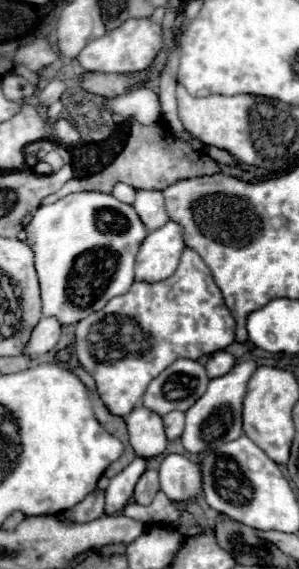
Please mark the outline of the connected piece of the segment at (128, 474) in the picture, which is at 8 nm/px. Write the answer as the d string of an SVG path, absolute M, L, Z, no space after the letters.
M137 456L121 474L111 478L111 482L105 490L105 514L115 514L115 512L123 510L123 506L131 500L133 488L137 484L137 480L141 478L141 474L145 472L147 462L149 460Z

